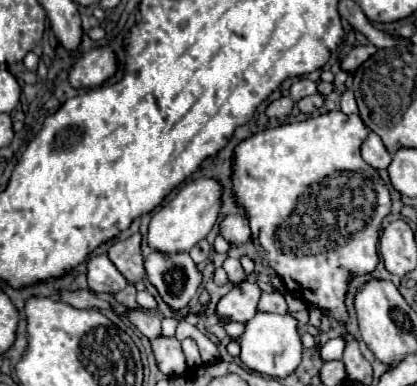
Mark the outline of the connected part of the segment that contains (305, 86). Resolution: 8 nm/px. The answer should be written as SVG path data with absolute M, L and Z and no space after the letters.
M299 78L293 86L291 86L291 98L297 102L305 96L311 96L311 94L317 94L317 84L307 80L307 78Z

